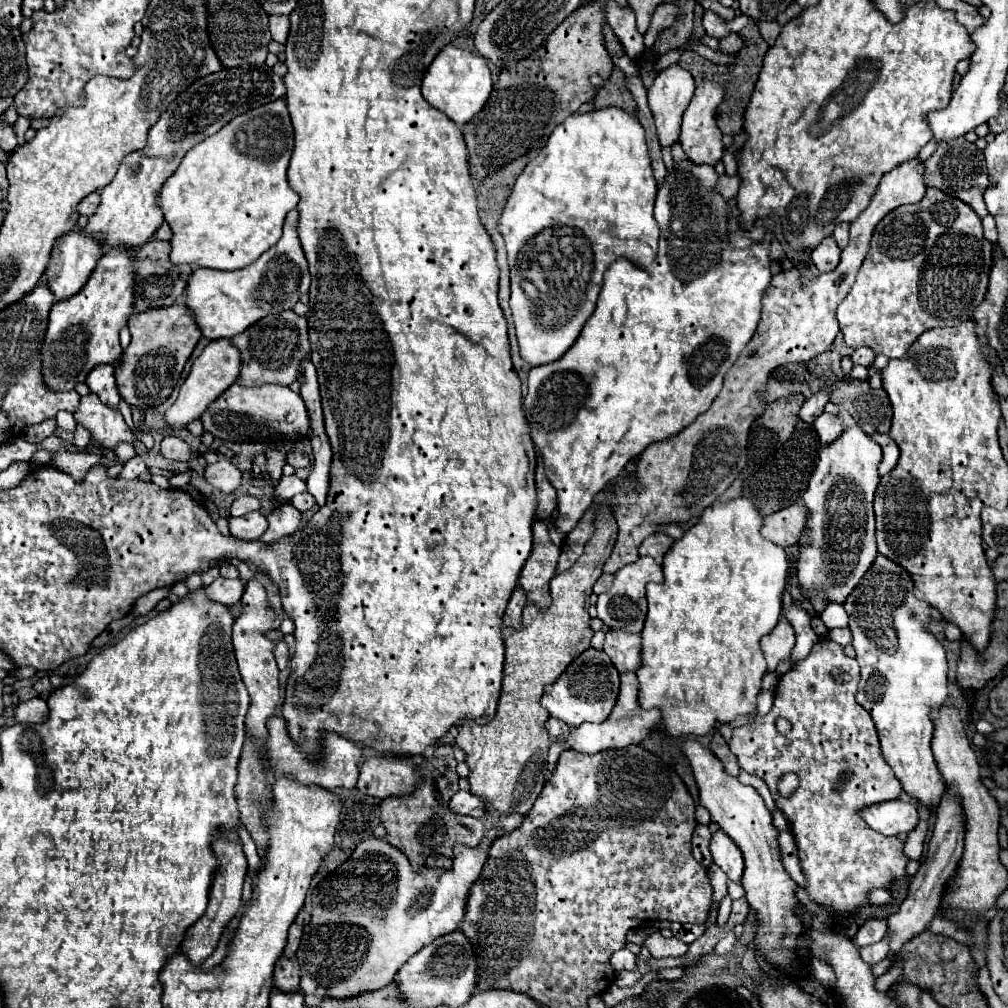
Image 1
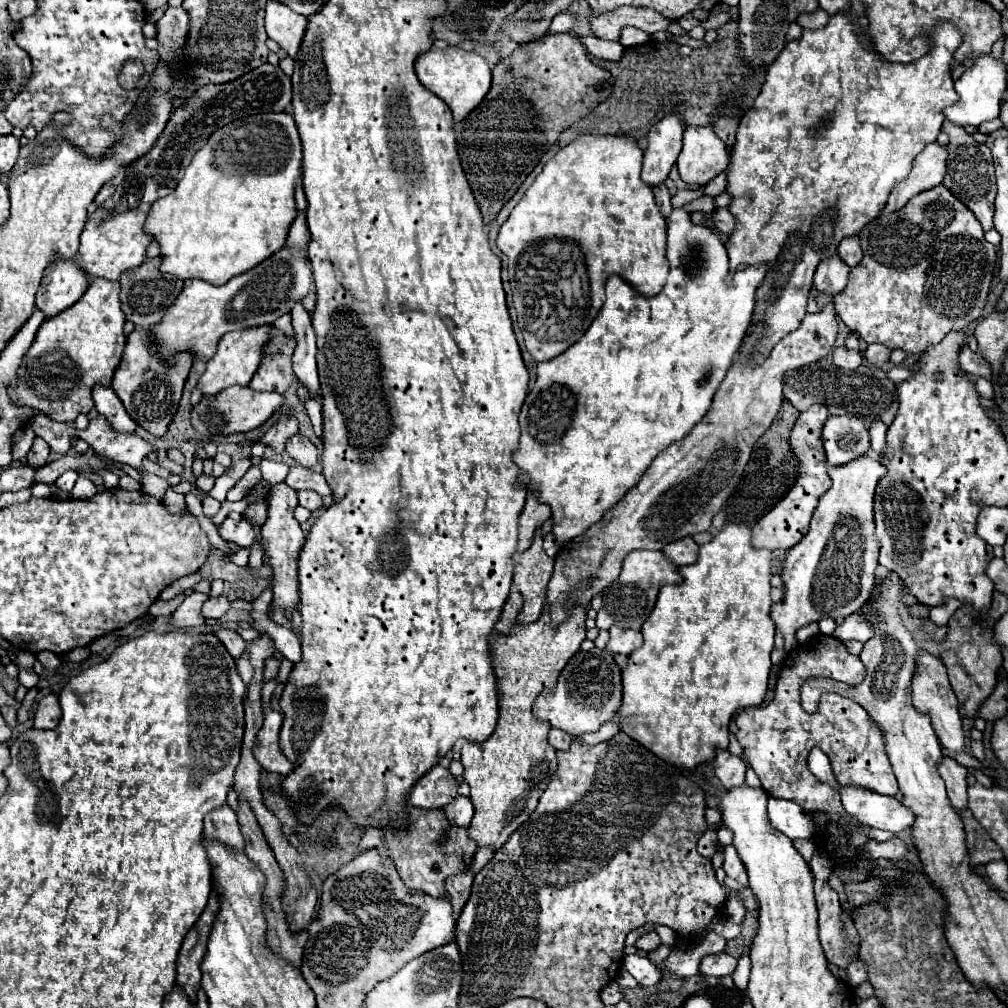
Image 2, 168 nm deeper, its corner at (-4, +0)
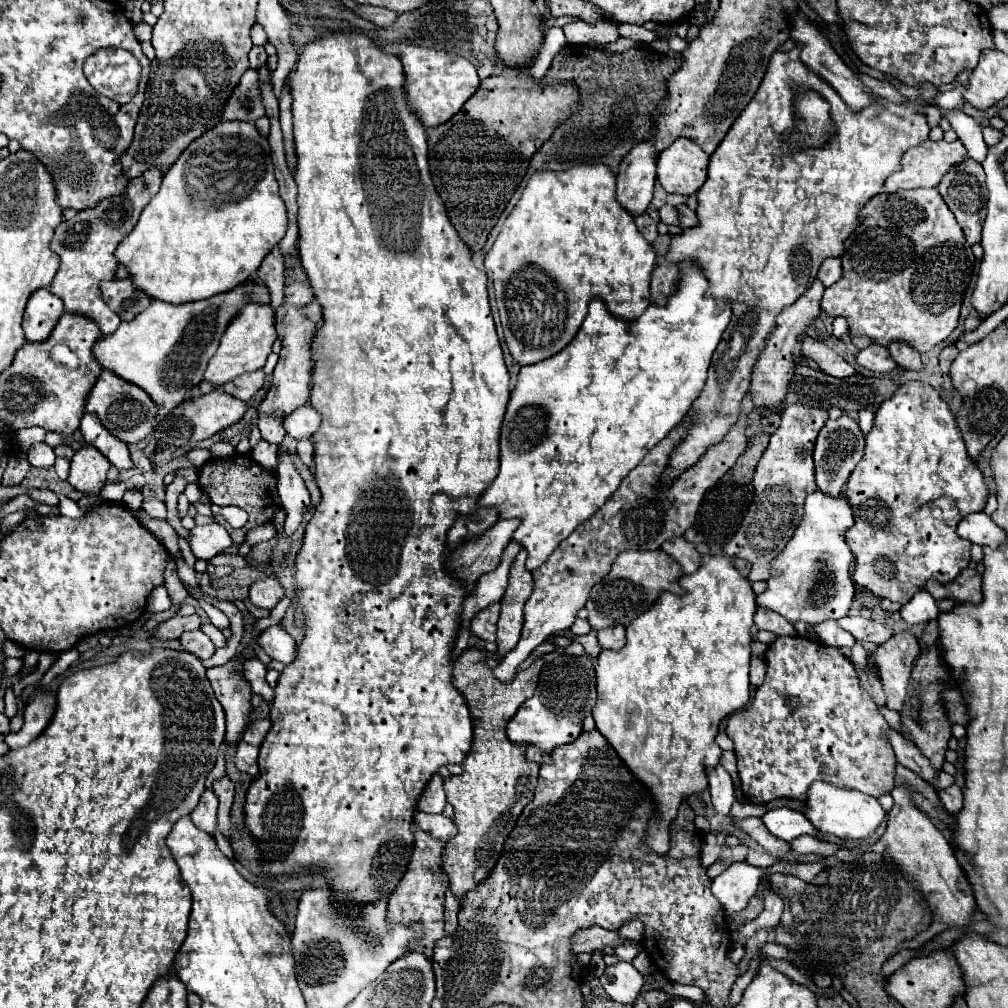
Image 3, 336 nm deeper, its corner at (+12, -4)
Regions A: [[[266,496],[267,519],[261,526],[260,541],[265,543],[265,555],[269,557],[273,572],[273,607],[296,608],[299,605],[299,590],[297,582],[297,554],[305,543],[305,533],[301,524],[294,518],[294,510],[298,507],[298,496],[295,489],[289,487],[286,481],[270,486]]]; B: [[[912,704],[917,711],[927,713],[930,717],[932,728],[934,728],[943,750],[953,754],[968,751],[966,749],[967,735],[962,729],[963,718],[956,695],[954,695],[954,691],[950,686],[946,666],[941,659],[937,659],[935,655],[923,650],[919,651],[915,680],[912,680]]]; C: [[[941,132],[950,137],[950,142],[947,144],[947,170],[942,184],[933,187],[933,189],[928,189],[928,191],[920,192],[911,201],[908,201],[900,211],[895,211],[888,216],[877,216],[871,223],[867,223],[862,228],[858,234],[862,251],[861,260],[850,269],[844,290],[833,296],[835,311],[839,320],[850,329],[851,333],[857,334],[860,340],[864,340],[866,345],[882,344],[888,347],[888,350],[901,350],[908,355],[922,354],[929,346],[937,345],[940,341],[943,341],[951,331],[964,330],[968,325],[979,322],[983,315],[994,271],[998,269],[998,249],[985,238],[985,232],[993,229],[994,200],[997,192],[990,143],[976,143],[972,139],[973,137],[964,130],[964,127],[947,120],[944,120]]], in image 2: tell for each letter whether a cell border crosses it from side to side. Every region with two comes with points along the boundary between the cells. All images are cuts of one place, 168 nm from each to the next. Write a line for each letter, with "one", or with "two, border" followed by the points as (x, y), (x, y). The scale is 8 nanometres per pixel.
A: one
B: one
C: two, border (941, 184), (973, 214), (985, 231)

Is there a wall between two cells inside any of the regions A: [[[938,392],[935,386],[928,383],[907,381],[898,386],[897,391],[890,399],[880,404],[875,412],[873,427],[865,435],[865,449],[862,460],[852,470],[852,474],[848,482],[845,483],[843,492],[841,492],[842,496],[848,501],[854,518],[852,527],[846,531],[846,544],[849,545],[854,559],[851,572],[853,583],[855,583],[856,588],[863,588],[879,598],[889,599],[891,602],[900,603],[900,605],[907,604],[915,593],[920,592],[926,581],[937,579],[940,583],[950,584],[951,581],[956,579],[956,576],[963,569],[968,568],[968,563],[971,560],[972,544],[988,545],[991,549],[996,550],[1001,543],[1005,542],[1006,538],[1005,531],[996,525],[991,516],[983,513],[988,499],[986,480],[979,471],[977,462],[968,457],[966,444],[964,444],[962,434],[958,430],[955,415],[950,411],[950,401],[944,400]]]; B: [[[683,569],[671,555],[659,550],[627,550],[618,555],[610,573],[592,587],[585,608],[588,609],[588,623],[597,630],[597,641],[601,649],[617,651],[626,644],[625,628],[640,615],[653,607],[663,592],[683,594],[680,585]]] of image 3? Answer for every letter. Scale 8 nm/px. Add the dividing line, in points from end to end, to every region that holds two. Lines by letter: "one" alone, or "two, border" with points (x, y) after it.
A: two, border (982, 512), (977, 511), (966, 514), (957, 523), (956, 533), (973, 543)
B: two, border (624, 628), (621, 624), (614, 624), (597, 630)

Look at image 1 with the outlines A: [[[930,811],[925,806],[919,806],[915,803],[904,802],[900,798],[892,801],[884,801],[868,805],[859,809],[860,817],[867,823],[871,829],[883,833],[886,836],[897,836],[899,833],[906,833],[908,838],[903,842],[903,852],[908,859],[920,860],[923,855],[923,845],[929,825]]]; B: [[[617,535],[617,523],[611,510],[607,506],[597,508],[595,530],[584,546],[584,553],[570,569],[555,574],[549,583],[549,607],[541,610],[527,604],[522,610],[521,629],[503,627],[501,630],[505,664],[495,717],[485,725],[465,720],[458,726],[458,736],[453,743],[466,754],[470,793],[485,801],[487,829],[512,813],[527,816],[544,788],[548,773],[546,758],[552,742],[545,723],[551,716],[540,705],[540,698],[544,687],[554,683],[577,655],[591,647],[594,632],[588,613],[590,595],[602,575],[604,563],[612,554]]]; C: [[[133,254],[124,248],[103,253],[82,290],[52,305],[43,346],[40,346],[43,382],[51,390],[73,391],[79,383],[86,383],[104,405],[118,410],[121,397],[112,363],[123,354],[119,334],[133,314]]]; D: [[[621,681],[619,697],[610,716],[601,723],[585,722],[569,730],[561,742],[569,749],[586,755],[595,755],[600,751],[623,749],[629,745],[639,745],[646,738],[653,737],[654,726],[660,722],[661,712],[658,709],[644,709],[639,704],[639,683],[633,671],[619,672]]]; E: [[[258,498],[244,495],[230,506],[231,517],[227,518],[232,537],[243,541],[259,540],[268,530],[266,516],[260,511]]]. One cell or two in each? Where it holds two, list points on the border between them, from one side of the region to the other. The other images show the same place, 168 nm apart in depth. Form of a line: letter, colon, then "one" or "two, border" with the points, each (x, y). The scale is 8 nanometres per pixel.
A: two, border (918, 805), (916, 807), (918, 810), (918, 822), (906, 833)
B: one
C: two, border (111, 365), (107, 363), (98, 364), (86, 376), (85, 382)
D: one
E: two, border (259, 510), (252, 510), (241, 516), (231, 517)

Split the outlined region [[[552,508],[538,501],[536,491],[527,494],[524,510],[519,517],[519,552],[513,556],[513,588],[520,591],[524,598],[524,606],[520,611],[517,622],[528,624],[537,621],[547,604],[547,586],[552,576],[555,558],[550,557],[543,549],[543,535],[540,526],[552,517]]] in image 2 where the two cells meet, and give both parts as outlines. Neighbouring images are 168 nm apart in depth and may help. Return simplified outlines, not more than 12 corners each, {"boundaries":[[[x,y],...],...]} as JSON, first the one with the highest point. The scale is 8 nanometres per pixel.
{"boundaries":[[[527,494],[519,517],[519,552],[530,547],[535,531],[551,519],[552,508]],[[540,528],[513,556],[513,588],[524,606],[517,622],[537,621],[547,604],[555,558]]]}

